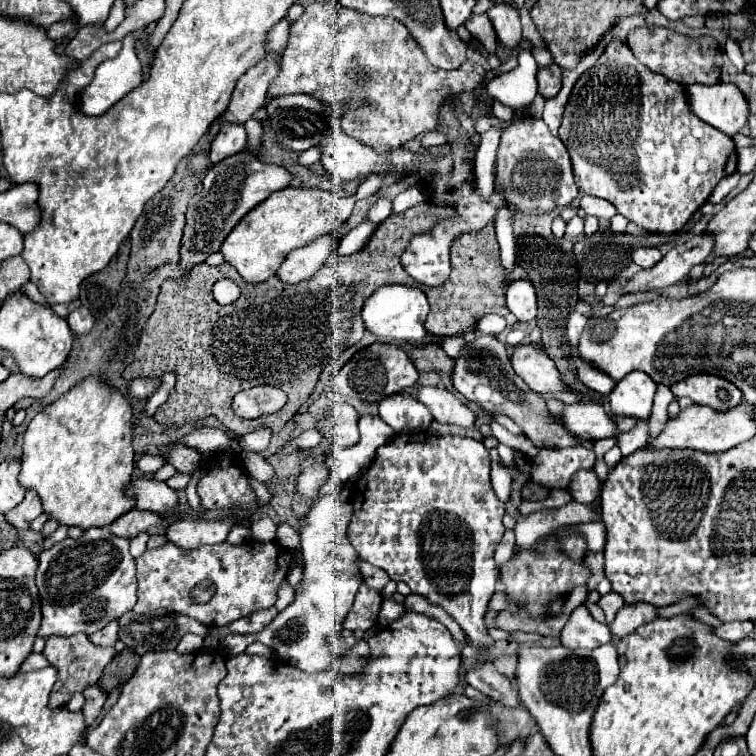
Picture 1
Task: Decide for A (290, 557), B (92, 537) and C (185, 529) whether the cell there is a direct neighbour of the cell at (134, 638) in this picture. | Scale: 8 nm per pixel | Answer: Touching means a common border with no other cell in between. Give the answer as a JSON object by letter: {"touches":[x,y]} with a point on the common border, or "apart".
{"A":{"touches":[174,611]},"B":{"touches":[124,613]},"C":"apart"}

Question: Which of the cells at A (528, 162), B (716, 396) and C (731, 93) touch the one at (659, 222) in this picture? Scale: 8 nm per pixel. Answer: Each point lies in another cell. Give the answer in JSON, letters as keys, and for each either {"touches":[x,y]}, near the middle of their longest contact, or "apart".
{"A":{"touches":[571,162]},"B":"apart","C":{"touches":[701,119]}}

